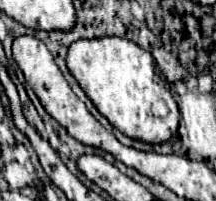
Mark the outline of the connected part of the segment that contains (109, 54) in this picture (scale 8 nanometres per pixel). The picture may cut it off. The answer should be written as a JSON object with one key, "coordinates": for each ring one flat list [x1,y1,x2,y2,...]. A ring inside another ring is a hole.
{"coordinates":[[123,37,79,39,69,45,67,67,77,79,97,111,123,135,145,143,165,143,177,133,179,109,171,97,169,85,161,77,155,59,149,51],[163,101,169,109,167,117,155,117,151,105]]}

